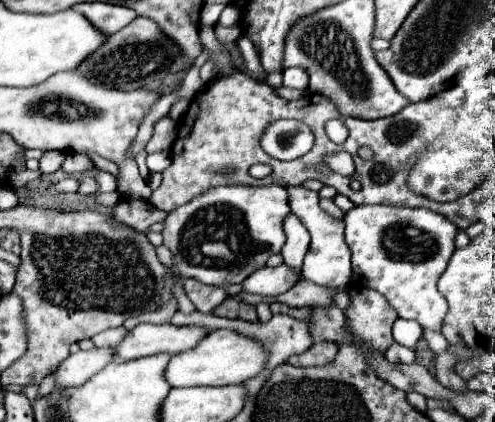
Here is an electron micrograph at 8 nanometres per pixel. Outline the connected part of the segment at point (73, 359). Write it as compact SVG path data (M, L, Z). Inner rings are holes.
M92 348L88 352L72 354L52 372L56 374L56 388L72 388L88 382L114 358L114 348Z

